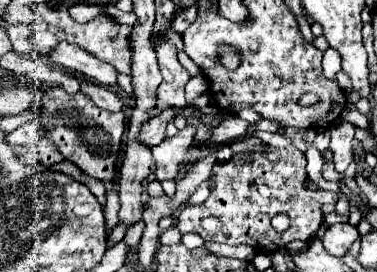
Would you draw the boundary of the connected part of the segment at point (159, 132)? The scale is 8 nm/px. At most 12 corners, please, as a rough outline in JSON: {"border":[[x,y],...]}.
{"border":[[175,109],[145,121],[139,141],[147,147],[165,139],[165,125],[173,121]]}

